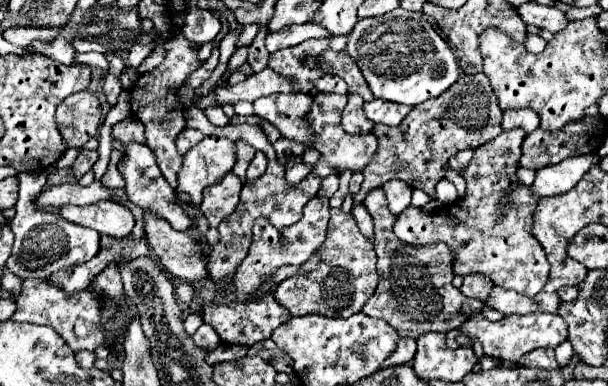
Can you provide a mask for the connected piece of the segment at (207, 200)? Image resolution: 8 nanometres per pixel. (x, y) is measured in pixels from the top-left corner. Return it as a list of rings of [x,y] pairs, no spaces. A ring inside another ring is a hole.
[[[230,172],[226,174],[224,180],[220,180],[220,184],[208,186],[208,190],[204,190],[204,200],[200,204],[200,210],[204,212],[212,228],[218,228],[218,224],[236,210],[242,186],[244,182]]]

